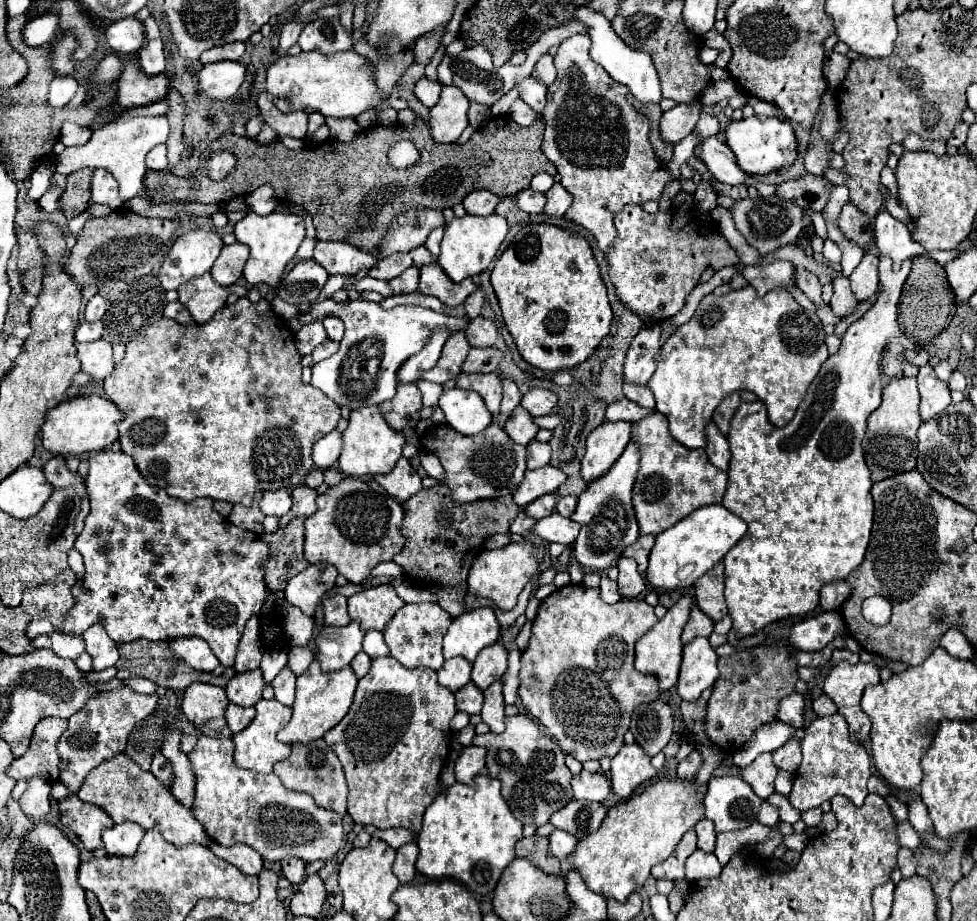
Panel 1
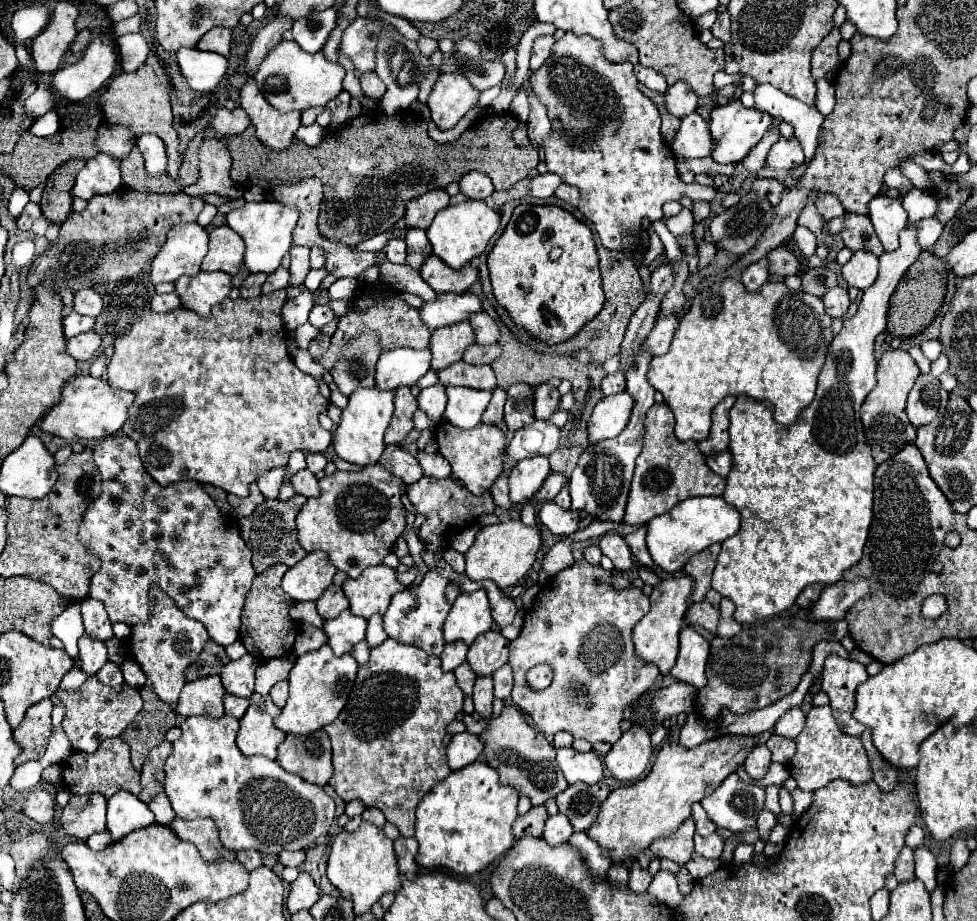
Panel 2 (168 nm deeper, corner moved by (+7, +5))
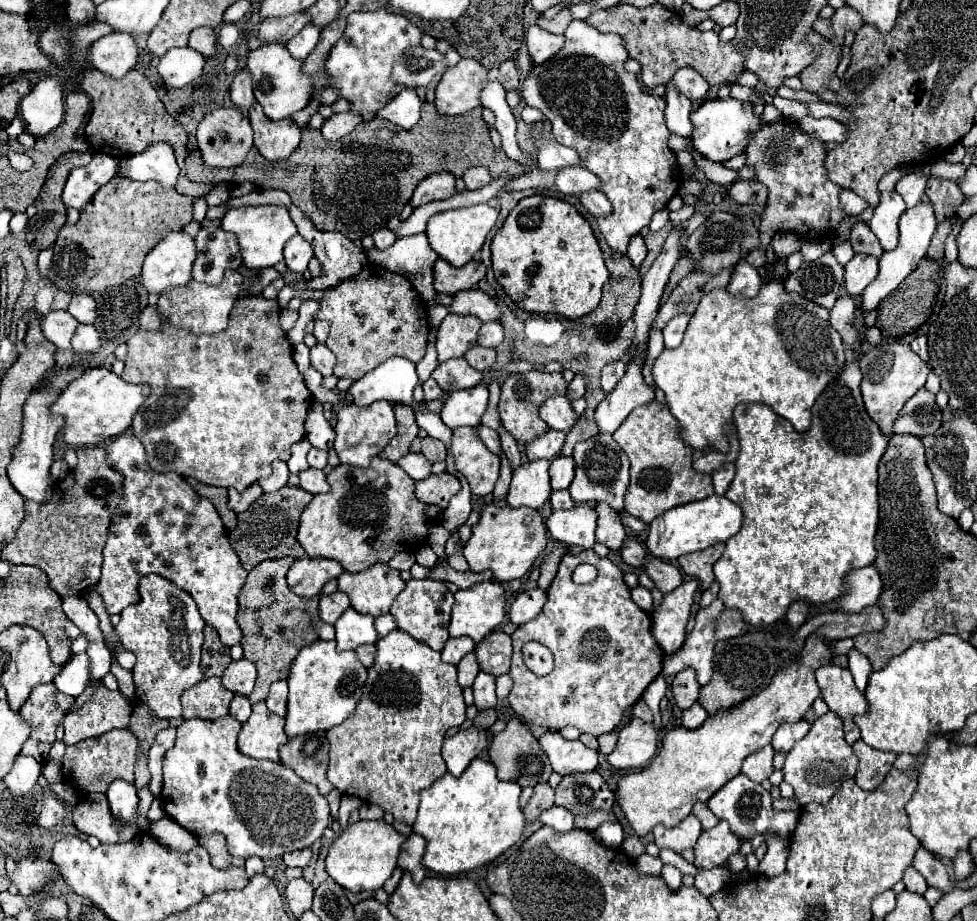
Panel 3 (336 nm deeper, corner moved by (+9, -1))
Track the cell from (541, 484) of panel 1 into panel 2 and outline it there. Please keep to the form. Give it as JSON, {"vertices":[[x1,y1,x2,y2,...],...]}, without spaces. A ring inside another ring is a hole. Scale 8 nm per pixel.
{"vertices":[[534,456,534,458,520,460,512,468,510,478,508,478,510,500,512,502,520,502,526,498,530,500,548,476,550,476,550,464,546,456]]}

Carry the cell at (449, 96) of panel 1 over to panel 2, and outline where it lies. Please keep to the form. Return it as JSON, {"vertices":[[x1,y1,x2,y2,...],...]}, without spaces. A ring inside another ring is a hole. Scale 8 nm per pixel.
{"vertices":[[440,74,428,98,432,122,440,130,450,130,458,120,478,102,478,92,470,88,470,82,458,74]]}

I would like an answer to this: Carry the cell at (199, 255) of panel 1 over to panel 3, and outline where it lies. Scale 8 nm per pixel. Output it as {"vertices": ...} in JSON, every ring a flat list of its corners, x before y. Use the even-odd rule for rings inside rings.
{"vertices":[[170,232,146,256,142,266,142,286,148,294,186,286,190,282,192,262,196,258,194,238,184,232]]}

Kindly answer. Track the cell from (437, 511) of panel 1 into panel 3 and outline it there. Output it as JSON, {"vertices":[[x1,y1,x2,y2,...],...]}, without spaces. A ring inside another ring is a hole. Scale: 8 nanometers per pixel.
{"vertices":[[450,472,430,474,428,478,416,482,416,498,420,498,420,502,446,508,450,498,456,496,460,488,460,480]]}

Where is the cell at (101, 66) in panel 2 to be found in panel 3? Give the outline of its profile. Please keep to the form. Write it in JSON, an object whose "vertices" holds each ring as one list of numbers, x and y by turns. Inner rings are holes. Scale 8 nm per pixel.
{"vertices":[[58,76,42,78,20,102,20,116,26,132,36,138,60,126,64,118,64,80]]}

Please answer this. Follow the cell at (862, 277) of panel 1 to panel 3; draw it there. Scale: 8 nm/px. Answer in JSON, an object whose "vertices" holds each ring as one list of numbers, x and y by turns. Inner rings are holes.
{"vertices":[[854,254,844,268,844,284,850,296,860,296,864,288,878,276,878,260,868,254]]}

